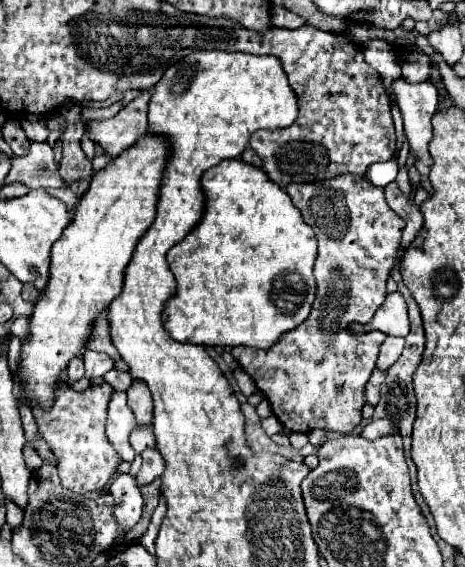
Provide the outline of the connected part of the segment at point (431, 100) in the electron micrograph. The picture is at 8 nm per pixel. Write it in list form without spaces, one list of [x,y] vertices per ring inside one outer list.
[[[397,80],[393,84],[393,92],[403,114],[409,156],[415,158],[413,166],[417,168],[419,176],[427,178],[433,164],[427,152],[427,144],[431,140],[431,118],[437,106],[437,88],[431,82],[409,84],[405,80]]]

